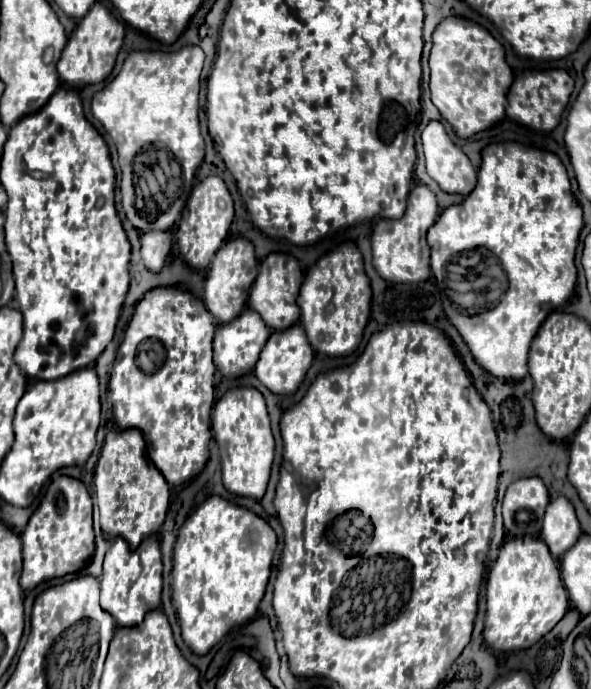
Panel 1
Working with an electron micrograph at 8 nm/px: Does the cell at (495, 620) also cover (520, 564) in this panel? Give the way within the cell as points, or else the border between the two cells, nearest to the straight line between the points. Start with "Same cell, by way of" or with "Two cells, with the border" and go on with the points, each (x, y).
Same cell, by way of (506, 592)

